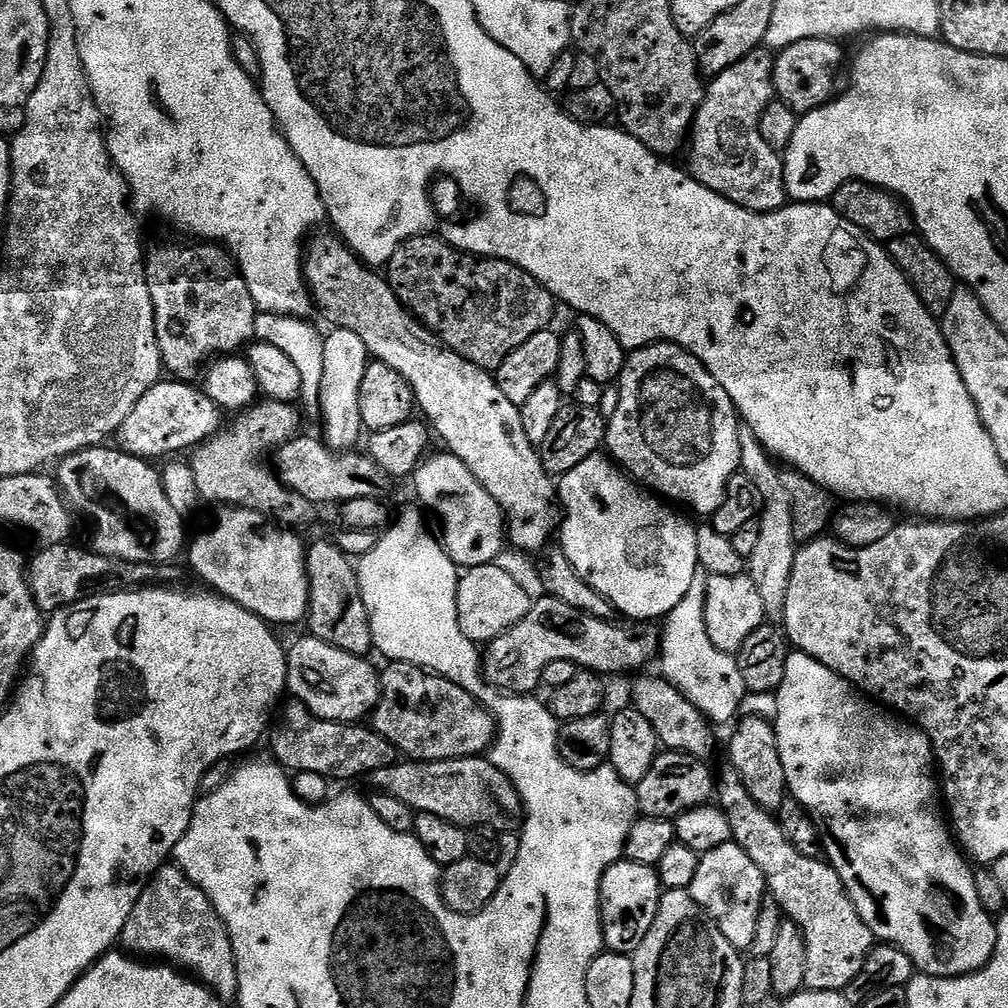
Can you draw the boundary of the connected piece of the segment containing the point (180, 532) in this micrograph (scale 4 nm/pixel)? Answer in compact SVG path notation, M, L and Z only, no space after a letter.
M97 446L72 452L55 465L63 499L77 513L80 511L84 516L92 516L92 532L96 537L91 547L99 556L131 564L175 561L185 543L186 520L178 514L178 510L174 510L174 506L170 506L170 498L166 498L166 490L162 490L160 472L152 469L153 465L147 459L108 447Z

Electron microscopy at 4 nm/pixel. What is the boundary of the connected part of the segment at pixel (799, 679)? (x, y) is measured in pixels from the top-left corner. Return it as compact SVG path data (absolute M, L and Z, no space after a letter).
M793 651L786 658L786 674L774 693L774 699L776 699L774 727L778 738L778 758L782 758L782 770L786 770L787 791L790 793L791 799L800 803L822 829L824 835L822 848L826 853L826 859L842 878L844 889L848 891L848 897L854 902L862 922L866 922L866 926L870 926L873 937L877 941L895 944L897 948L901 948L910 957L913 965L926 976L969 976L971 972L977 972L980 968L987 966L996 945L996 920L993 913L984 909L984 903L980 900L980 891L976 885L977 873L972 872L973 865L970 863L969 857L962 851L942 815L930 738L923 730L917 728L915 723L909 722L891 711L881 710L875 703L869 702L848 681L843 680L838 674L834 674L834 670L822 666L822 662L810 658L804 652Z

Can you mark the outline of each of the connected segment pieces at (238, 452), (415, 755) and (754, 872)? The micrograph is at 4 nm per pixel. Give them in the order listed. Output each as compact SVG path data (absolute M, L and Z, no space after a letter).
M261 399L243 409L233 419L237 420L232 425L228 424L215 436L195 446L190 463L199 499L209 500L215 506L248 508L252 512L261 512L269 521L292 530L300 530L303 524L310 523L318 512L317 505L287 488L275 471L269 465L268 468L264 465L263 460L268 451L269 455L273 450L281 448L301 431L300 416L296 410L296 404Z
M392 662L387 666L389 667L388 669L383 669L380 672L380 701L376 703L376 707L371 713L370 724L377 734L384 736L385 739L392 743L397 753L414 760L457 760L467 756L478 756L489 751L494 739L494 718L480 701L475 700L464 688L450 682L445 676L437 676L435 672L430 672L427 668L419 668L413 664L401 664L399 662Z
M733 842L703 853L700 857L698 874L694 874L694 882L690 891L694 902L698 902L718 926L718 930L722 930L722 934L726 934L726 942L730 942L730 946L741 950L751 949L754 933L758 930L760 911L766 899L766 885L762 870L754 864L754 858L750 858L750 854L746 854L746 850L742 850L742 846Z

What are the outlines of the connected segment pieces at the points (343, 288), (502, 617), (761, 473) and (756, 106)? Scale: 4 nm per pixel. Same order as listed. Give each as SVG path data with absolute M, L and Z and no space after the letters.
M335 235L315 236L302 252L304 280L315 311L320 311L332 328L354 330L366 342L373 361L398 370L406 378L419 415L503 510L511 547L513 544L524 552L537 553L547 549L558 524L558 488L542 466L539 451L526 438L519 407L502 394L489 369L466 362L421 331L420 321L405 311L387 279L365 264L343 240Z
M493 562L467 569L456 585L458 626L462 634L477 646L487 645L518 622L522 622L534 603L533 597L528 597L527 590L506 569L499 568L498 565L499 563Z
M747 426L739 429L737 440L740 443L740 472L746 478L750 478L750 482L756 487L756 495L760 503L758 544L746 557L746 572L751 576L754 586L758 586L765 617L780 618L784 615L786 586L789 585L790 570L798 551L798 542L794 538L792 526L790 498L786 495L786 489L782 487L781 469L774 463L773 457L769 456L764 447L754 438L754 434Z
M761 46L750 54L746 54L744 60L739 60L734 66L722 70L707 85L706 95L702 106L692 119L690 139L686 144L688 152L687 171L702 186L706 186L712 192L716 192L722 198L726 198L739 208L745 208L751 212L777 212L785 207L786 193L784 190L784 161L781 153L770 150L760 133L760 119L762 110L774 99L772 86L772 61L773 53Z

